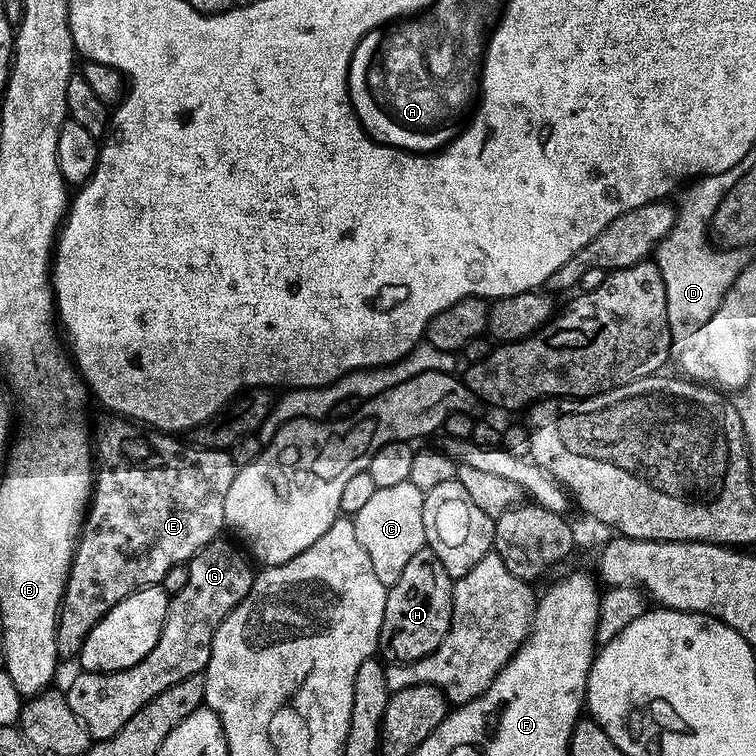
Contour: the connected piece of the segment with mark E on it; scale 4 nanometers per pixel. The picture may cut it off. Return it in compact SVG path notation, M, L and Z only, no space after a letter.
M127 418L108 419L112 420L94 432L92 494L56 618L56 655L61 661L79 657L86 634L122 598L139 588L160 584L166 578L166 570L187 564L221 535L225 527L226 494L238 471L231 451L183 444L180 441L183 439L175 435L145 430Z

